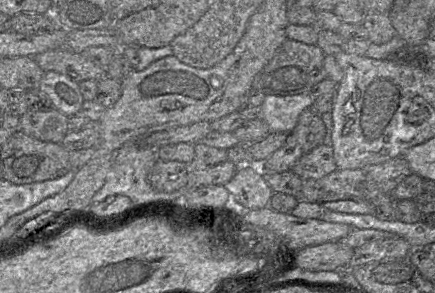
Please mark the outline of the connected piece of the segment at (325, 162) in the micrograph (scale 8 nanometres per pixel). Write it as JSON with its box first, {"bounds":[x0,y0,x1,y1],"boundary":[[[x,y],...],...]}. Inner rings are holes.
{"bounds":[291,144,336,180],"boundary":[[[321,144],[304,154],[291,168],[291,171],[303,180],[316,180],[336,169],[332,147]]]}

